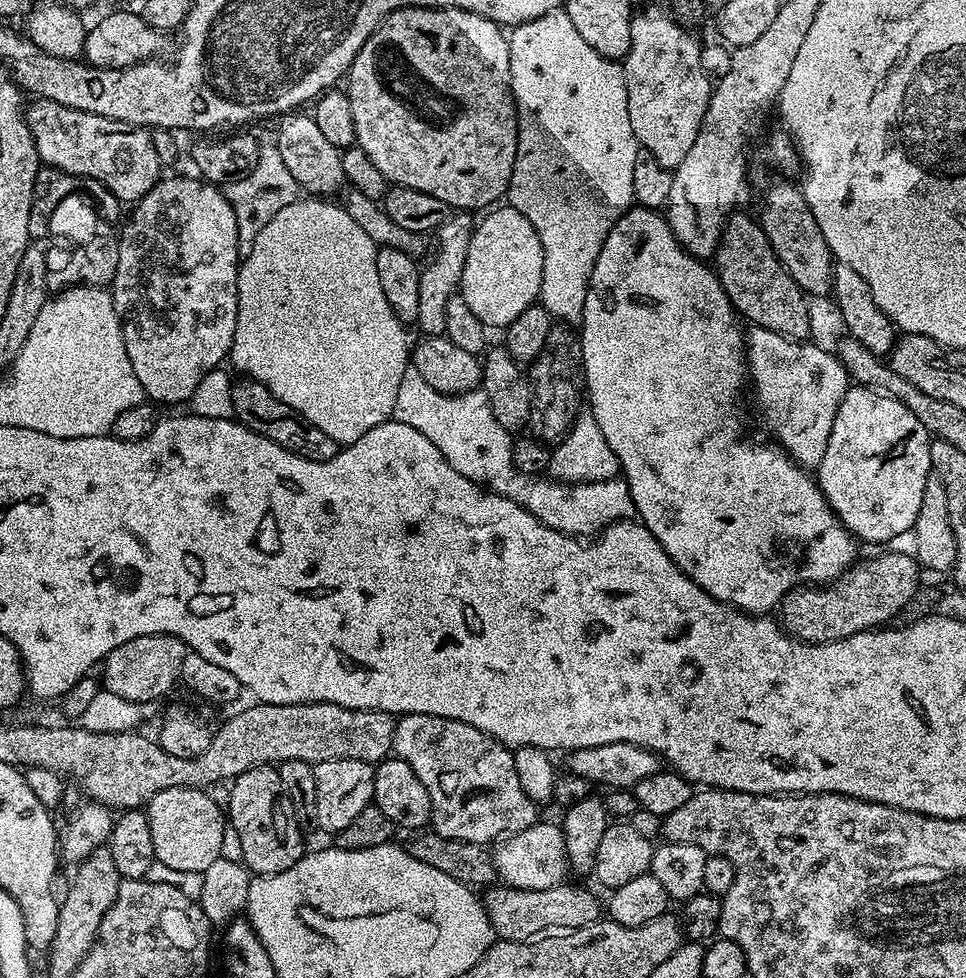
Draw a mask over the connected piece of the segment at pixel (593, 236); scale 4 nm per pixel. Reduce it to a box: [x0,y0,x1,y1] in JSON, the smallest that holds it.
[506,10,641,326]

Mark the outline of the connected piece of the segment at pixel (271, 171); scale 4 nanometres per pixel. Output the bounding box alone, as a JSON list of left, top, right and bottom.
[226,146,301,254]

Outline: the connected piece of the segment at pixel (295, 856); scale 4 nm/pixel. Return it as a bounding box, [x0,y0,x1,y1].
[226,766,306,876]

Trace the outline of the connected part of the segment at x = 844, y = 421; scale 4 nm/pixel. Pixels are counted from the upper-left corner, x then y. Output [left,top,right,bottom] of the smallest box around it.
[814,387,933,544]

